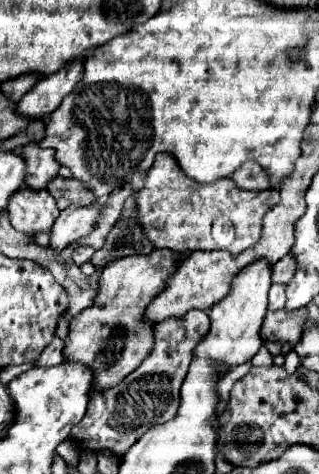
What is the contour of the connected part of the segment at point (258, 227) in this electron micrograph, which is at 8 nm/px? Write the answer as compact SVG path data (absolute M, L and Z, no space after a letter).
M156 154L154 166L148 170L144 188L138 192L138 220L146 230L146 236L154 248L170 248L180 254L194 250L214 250L216 242L212 238L212 224L216 218L224 216L236 228L236 238L228 246L230 254L238 254L248 246L254 246L262 236L262 218L268 210L276 206L276 190L244 190L234 184L232 178L220 178L210 184L194 182L178 166L172 154Z

